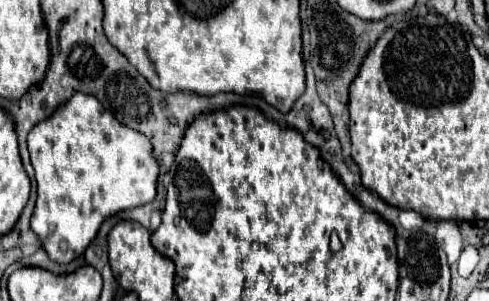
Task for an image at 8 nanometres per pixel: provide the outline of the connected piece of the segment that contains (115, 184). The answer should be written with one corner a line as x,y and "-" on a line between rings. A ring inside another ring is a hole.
76,93
68,103
64,103
62,107
56,109
56,113
52,117
48,117
46,121
38,123
30,133
28,133
28,151
30,151
30,161
36,173
36,187
38,187
38,199
36,199
36,209
32,215
32,229
34,233
40,237
44,251
48,253
48,257
56,263
70,263
76,257
80,257
86,251
86,245
90,245
90,241
96,237
100,225
104,223
106,217
112,217
118,211
126,211
132,207
140,207
150,203
156,197
156,177
158,177
158,161
152,155
152,145
150,139
146,135
142,135
140,131
134,131
126,125
122,125
110,111
106,111
102,107
102,103
94,97
94,95
84,95
84,93

